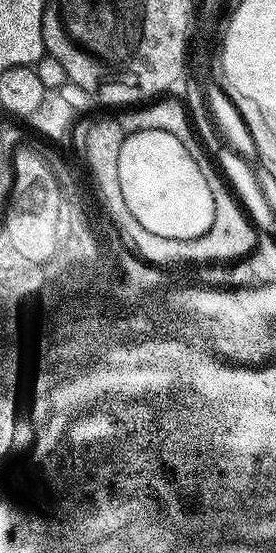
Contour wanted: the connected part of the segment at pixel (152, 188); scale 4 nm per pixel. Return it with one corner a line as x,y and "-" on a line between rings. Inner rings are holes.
139,130
127,135
121,141
118,152
118,184
120,195
126,208
154,236
166,236
170,240
194,240
201,238
214,224
214,196
210,196
210,188
206,179
194,164
194,156
186,152
186,144
178,140
178,136
170,136
170,132
161,130

